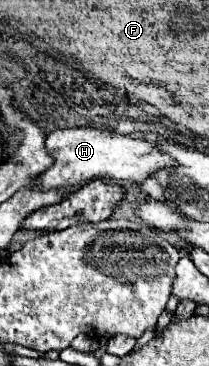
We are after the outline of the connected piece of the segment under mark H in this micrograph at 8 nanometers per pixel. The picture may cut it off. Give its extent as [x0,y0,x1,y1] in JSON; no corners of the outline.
[34,127,178,189]

